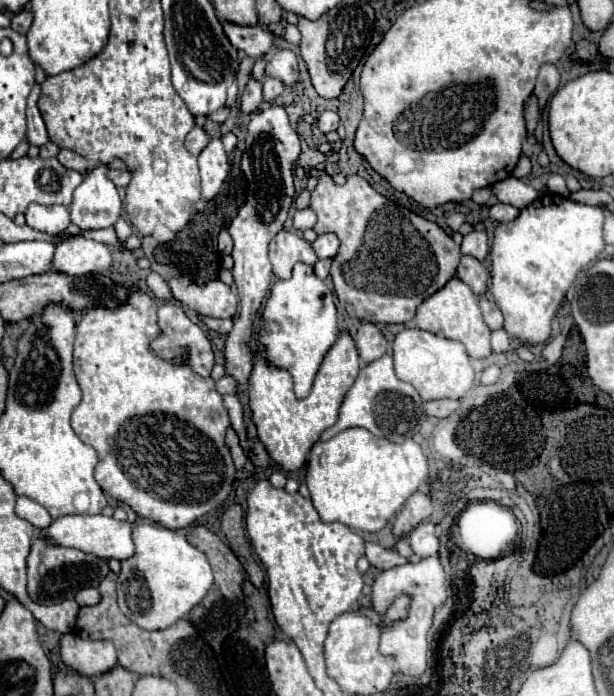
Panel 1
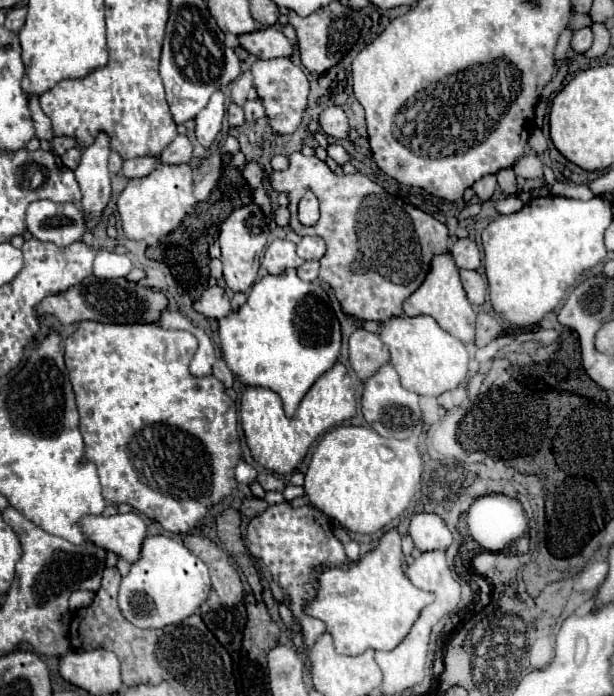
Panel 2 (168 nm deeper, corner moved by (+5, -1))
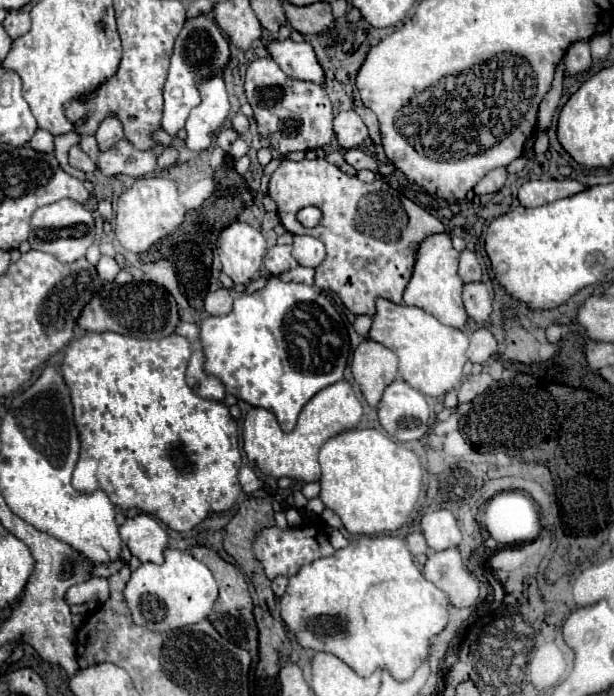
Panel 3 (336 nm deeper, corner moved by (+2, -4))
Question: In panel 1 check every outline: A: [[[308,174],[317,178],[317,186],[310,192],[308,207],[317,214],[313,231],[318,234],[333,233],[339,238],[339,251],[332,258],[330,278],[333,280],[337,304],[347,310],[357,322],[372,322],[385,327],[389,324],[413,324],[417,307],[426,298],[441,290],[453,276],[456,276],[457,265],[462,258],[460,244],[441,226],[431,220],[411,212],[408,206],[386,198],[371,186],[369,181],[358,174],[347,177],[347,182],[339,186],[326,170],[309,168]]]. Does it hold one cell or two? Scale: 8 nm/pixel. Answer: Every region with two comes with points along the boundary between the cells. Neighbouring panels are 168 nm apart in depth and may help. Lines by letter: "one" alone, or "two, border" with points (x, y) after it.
A: one

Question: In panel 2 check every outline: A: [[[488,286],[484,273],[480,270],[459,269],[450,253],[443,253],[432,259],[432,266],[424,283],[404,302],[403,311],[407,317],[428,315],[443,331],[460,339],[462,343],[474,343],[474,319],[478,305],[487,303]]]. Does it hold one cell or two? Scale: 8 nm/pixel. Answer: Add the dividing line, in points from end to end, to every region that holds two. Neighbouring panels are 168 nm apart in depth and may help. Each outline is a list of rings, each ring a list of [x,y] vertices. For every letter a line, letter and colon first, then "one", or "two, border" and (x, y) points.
A: two, border (459, 269), (459, 279), (465, 290), (465, 295), (476, 307)

